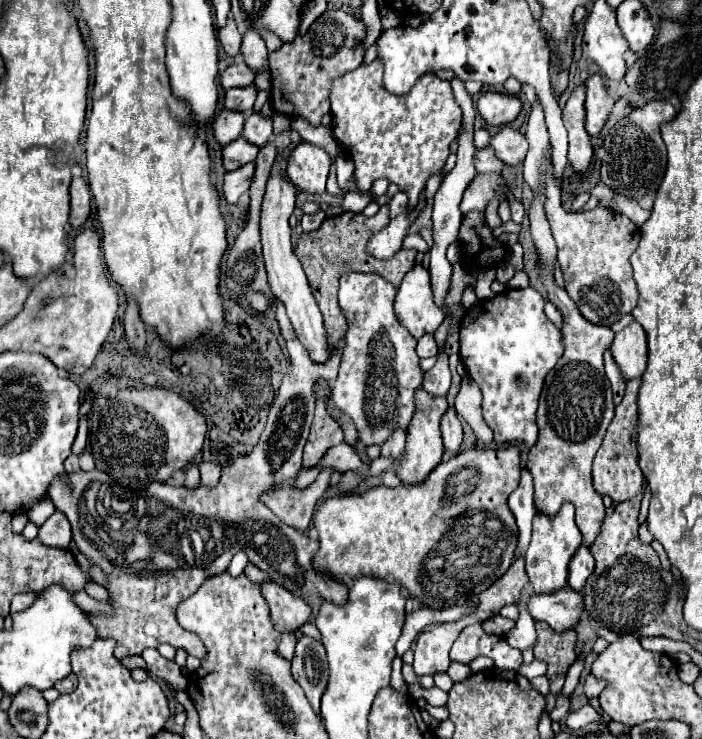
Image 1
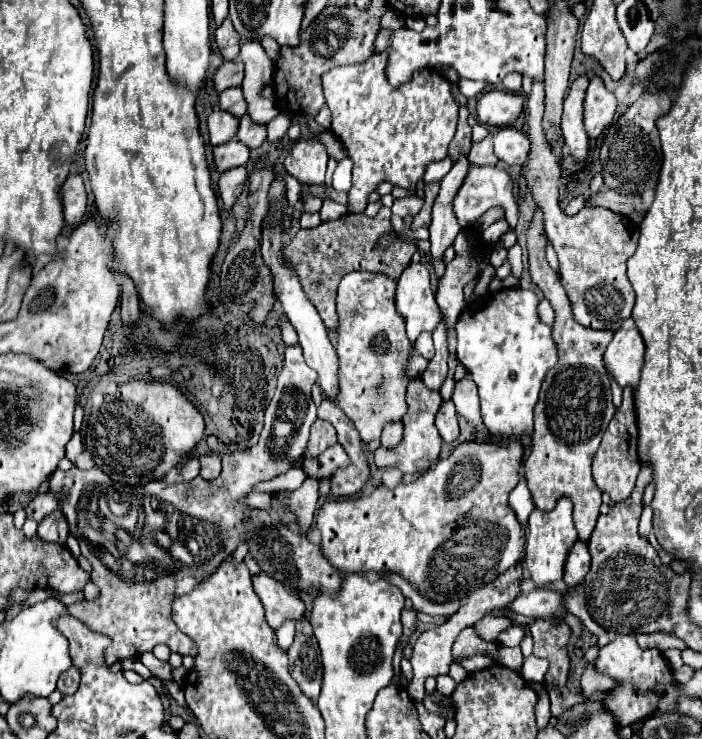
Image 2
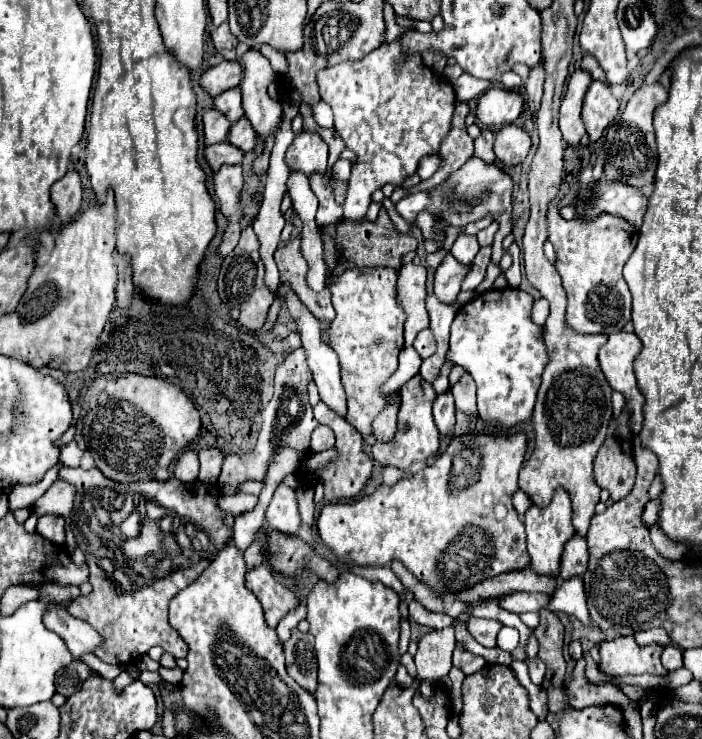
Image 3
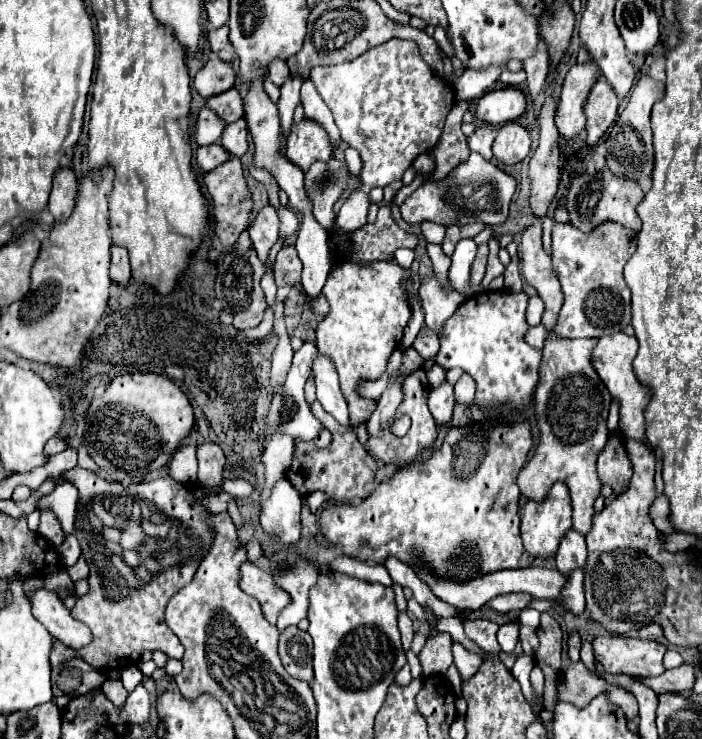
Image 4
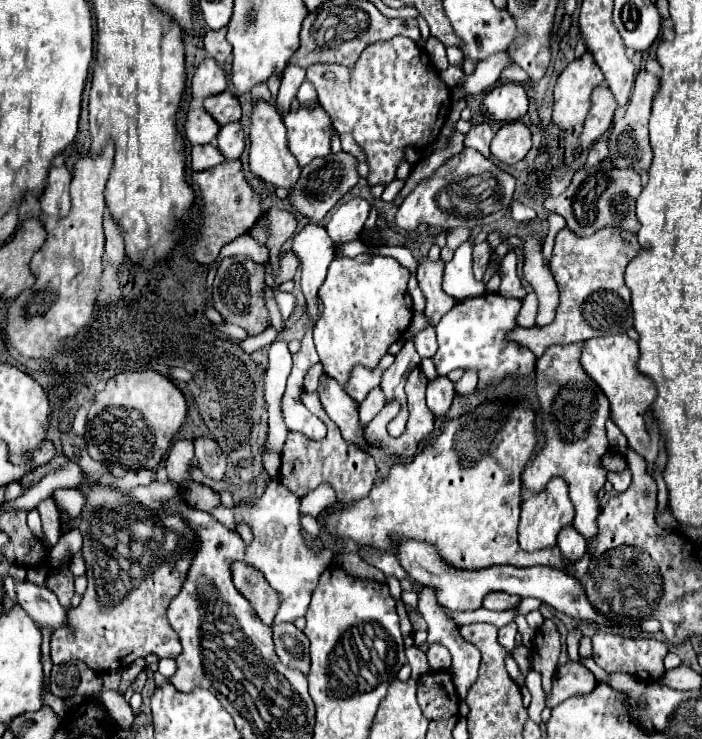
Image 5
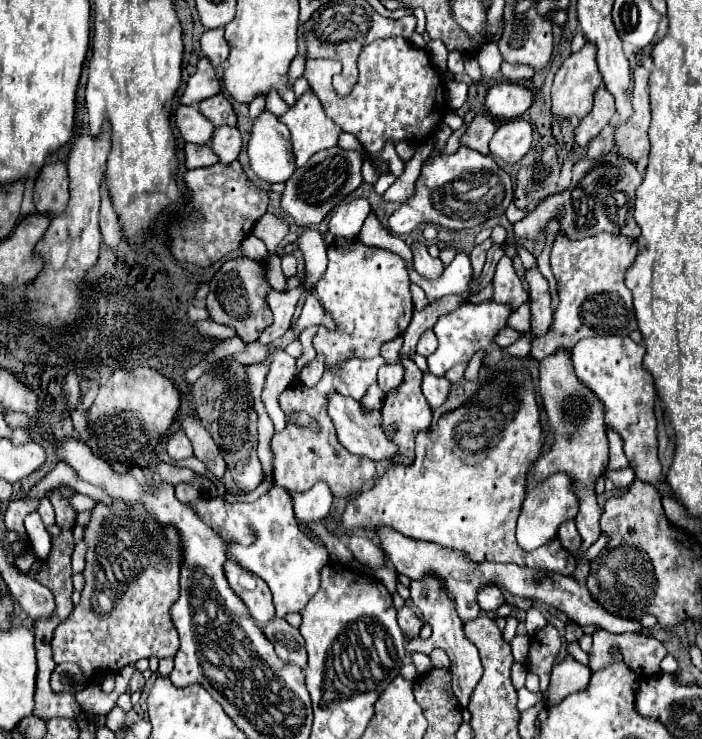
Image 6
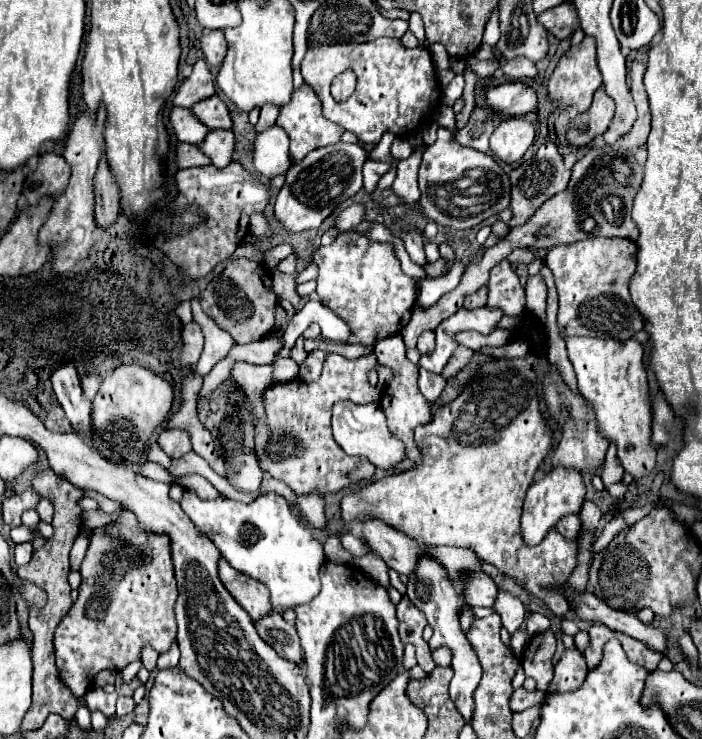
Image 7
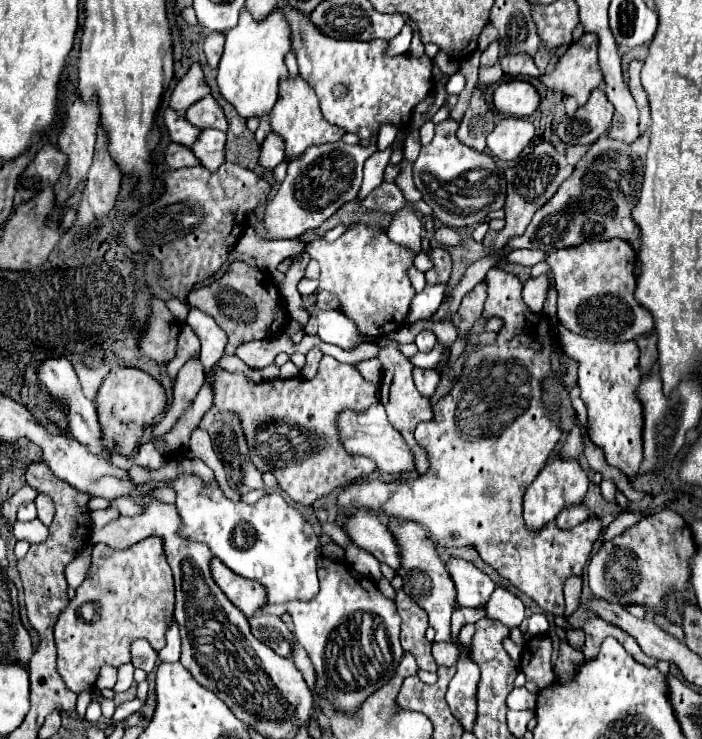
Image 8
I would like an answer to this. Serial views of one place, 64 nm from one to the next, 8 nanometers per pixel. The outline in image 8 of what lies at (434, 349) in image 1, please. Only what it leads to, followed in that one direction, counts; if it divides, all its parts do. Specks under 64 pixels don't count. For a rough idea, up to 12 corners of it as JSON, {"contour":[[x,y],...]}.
{"contour":[[430,330],[416,336],[420,352],[430,352],[436,344],[436,336]]}

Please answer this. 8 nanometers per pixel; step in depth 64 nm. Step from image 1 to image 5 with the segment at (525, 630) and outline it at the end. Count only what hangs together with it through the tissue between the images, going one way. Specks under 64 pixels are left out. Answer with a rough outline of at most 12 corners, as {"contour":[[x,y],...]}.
{"contour":[[514,622],[500,628],[498,642],[506,650],[514,650],[516,634]]}

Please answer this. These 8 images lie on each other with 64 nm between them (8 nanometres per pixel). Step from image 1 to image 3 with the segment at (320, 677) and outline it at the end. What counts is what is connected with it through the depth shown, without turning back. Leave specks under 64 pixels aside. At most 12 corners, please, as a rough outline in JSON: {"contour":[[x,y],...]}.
{"contour":[[292,630],[282,644],[288,674],[316,692],[314,636]]}

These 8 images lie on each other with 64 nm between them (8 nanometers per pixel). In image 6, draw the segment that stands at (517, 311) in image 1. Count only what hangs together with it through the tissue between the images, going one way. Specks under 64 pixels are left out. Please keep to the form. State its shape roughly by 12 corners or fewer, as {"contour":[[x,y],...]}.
{"contour":[[464,302],[434,326],[438,348],[426,358],[444,376],[480,348],[492,368],[510,358],[494,344],[512,308]]}

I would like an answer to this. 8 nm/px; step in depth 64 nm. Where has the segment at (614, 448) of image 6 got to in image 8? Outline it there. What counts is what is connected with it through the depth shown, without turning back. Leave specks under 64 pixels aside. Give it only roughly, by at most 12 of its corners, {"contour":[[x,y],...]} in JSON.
{"contour":[[602,480],[600,494],[606,502],[616,504],[616,486]]}

